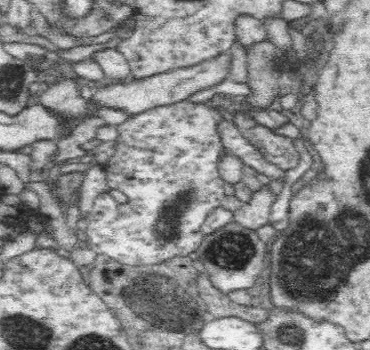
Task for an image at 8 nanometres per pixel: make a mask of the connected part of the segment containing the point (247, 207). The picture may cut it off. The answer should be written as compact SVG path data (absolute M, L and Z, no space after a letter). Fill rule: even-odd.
M269 185L256 187L249 201L244 201L240 209L232 212L232 222L251 231L257 231L260 226L267 224L272 204L277 200Z

